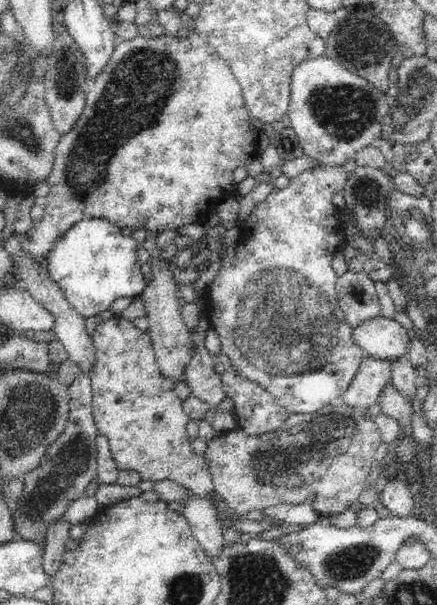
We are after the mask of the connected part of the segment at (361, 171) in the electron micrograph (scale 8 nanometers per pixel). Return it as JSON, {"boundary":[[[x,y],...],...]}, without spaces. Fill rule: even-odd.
{"boundary":[[[356,166],[353,172],[347,173],[346,182],[343,189],[346,206],[343,212],[354,211],[359,226],[363,232],[368,232],[364,236],[360,236],[352,242],[354,247],[366,255],[373,255],[373,244],[370,242],[371,237],[381,237],[384,231],[384,223],[387,222],[387,200],[390,191],[393,190],[392,177],[389,173],[380,168],[372,168],[371,166]],[[366,237],[366,238],[365,238]]]}

